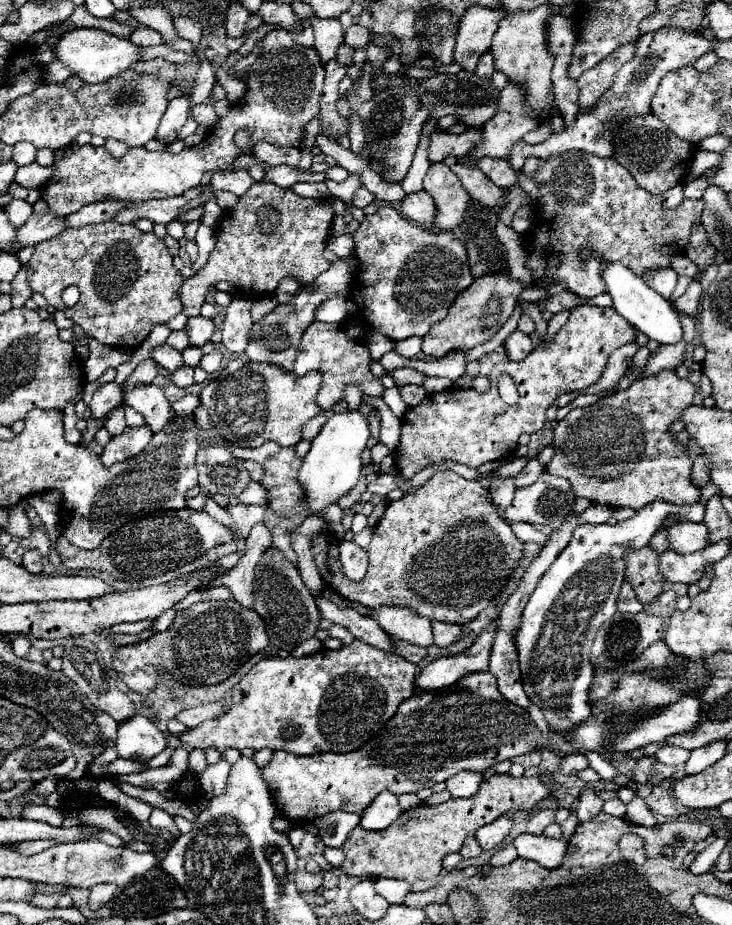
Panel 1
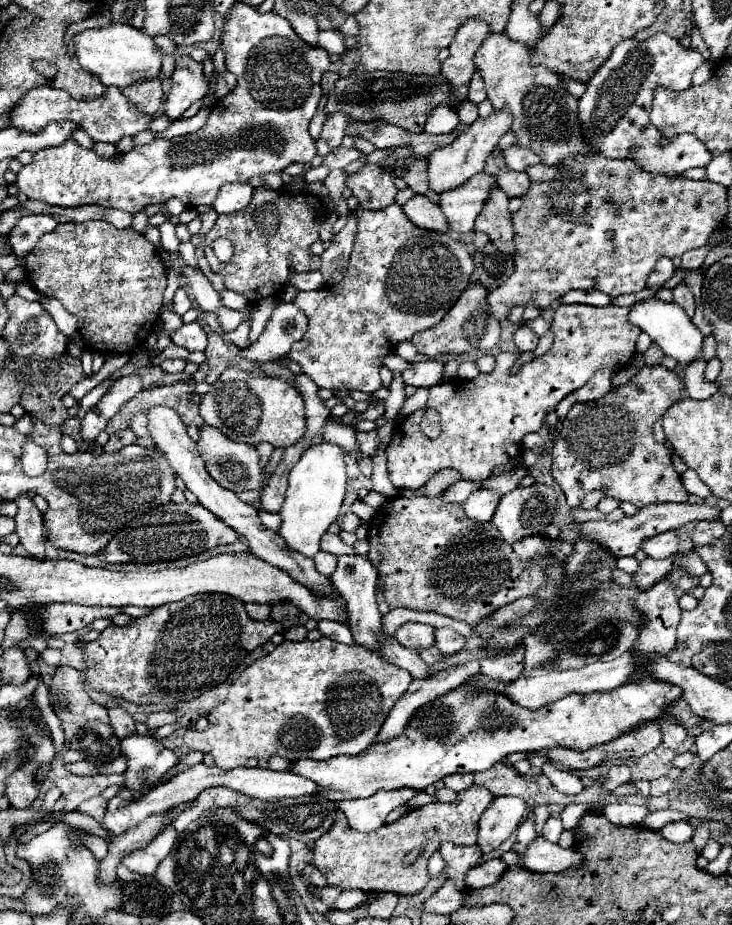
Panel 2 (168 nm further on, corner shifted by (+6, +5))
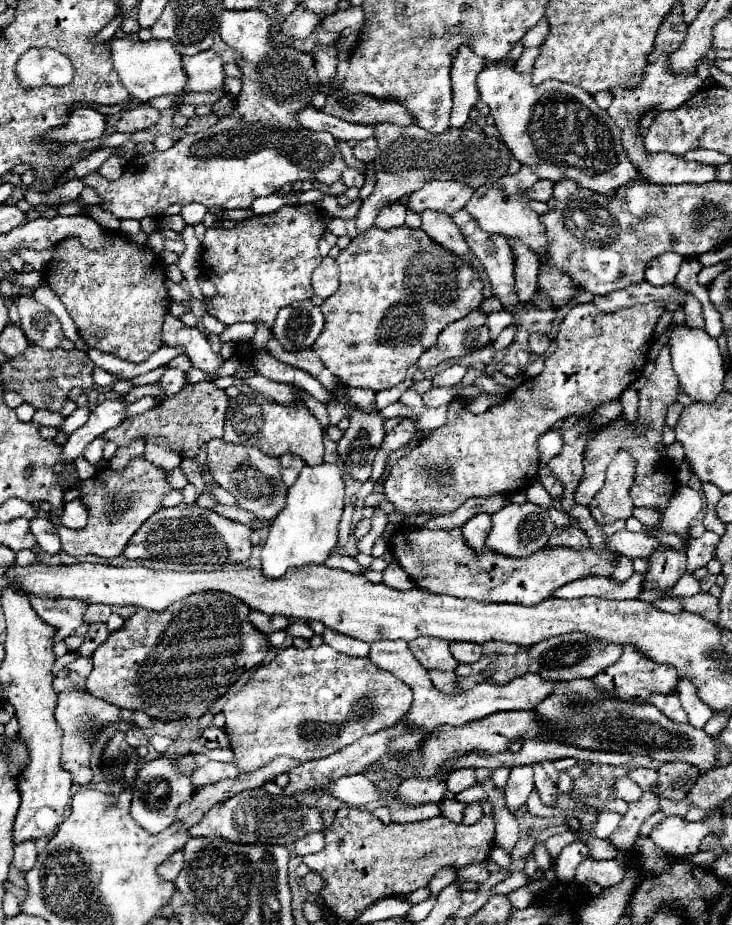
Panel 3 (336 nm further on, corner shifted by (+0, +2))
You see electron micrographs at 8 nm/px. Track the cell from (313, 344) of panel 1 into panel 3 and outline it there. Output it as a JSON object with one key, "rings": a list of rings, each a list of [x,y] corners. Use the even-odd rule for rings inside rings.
{"rings":[[[373,226],[371,230],[355,236],[351,244],[339,252],[336,261],[340,270],[339,290],[321,304],[325,326],[321,338],[317,338],[311,350],[319,358],[323,358],[325,368],[343,386],[367,388],[373,392],[397,386],[405,380],[407,368],[435,344],[439,332],[447,324],[477,310],[483,300],[479,270],[463,262],[453,252],[445,250],[435,240],[427,238],[421,228],[413,230],[407,226],[399,226],[381,230]]]}

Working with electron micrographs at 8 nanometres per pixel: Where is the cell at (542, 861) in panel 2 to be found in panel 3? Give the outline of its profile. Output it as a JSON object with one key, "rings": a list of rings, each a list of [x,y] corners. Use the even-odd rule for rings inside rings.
{"rings":[[[587,856],[575,870],[575,882],[595,882],[601,888],[611,888],[619,884],[625,876],[625,866],[619,860],[595,860]]]}

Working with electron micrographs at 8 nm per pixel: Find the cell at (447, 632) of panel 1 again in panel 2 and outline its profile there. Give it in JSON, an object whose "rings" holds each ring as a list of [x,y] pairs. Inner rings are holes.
{"rings":[[[451,627],[435,629],[435,641],[437,641],[437,647],[445,655],[455,655],[455,653],[459,653],[459,651],[465,649],[465,637],[459,635],[457,631],[453,631]]]}

